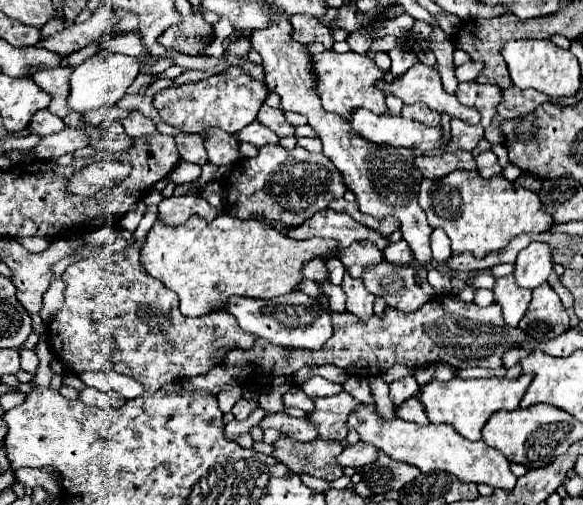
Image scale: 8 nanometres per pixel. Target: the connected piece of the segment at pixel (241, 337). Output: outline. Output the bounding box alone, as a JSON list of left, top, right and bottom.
[48,246,256,392]

